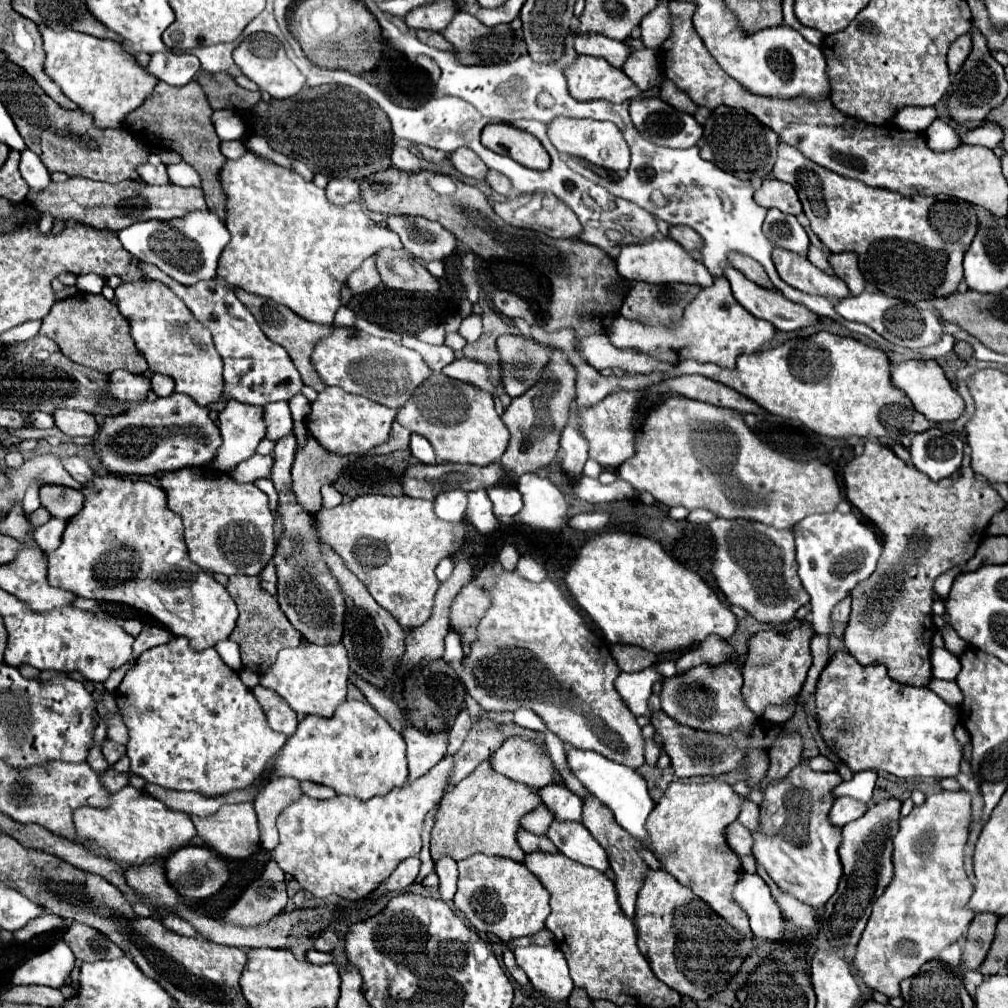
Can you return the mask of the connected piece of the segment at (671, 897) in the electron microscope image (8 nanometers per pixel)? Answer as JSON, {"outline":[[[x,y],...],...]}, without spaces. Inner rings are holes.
{"outline":[[[648,868],[638,892],[634,924],[638,930],[638,950],[648,960],[652,972],[672,990],[692,1000],[706,1000],[724,990],[742,966],[742,960],[754,950],[752,938],[742,938],[734,932],[706,902],[662,868]]]}

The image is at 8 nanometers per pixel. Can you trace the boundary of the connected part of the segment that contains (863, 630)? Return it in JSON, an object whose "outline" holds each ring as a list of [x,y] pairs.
{"outline":[[[868,440],[864,448],[860,456],[844,466],[846,498],[878,528],[884,550],[876,572],[850,592],[852,612],[844,646],[862,666],[886,666],[894,682],[926,686],[932,678],[930,648],[936,630],[932,620],[934,580],[976,554],[992,516],[1006,502],[990,484],[976,478],[968,452],[958,478],[934,484],[926,474],[906,466],[886,444]]]}

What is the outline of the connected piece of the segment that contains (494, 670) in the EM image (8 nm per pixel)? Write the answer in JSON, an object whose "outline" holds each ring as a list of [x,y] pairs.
{"outline":[[[504,570],[494,576],[490,598],[492,604],[478,622],[476,640],[458,674],[482,710],[500,714],[530,708],[562,742],[640,768],[646,740],[614,690],[610,648],[584,624],[560,588],[550,578],[536,584]]]}

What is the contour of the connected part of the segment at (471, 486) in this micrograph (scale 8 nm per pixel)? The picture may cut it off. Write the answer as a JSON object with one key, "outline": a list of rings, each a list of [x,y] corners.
{"outline":[[[434,464],[434,466],[408,466],[408,470],[402,476],[402,490],[406,496],[412,498],[424,498],[424,500],[436,500],[438,494],[448,492],[448,490],[456,490],[462,488],[466,492],[470,490],[478,490],[478,488],[490,488],[494,486],[500,478],[502,478],[502,468],[500,464],[494,466],[462,466],[462,464]]]}

